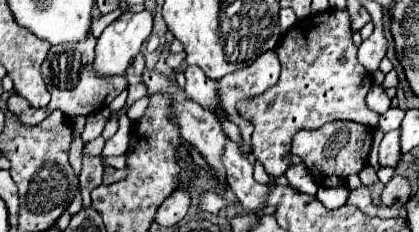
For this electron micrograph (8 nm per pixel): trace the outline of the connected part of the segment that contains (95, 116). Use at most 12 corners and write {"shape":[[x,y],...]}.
{"shape":[[102,109],[86,117],[82,143],[94,139],[104,129],[110,109]]}

